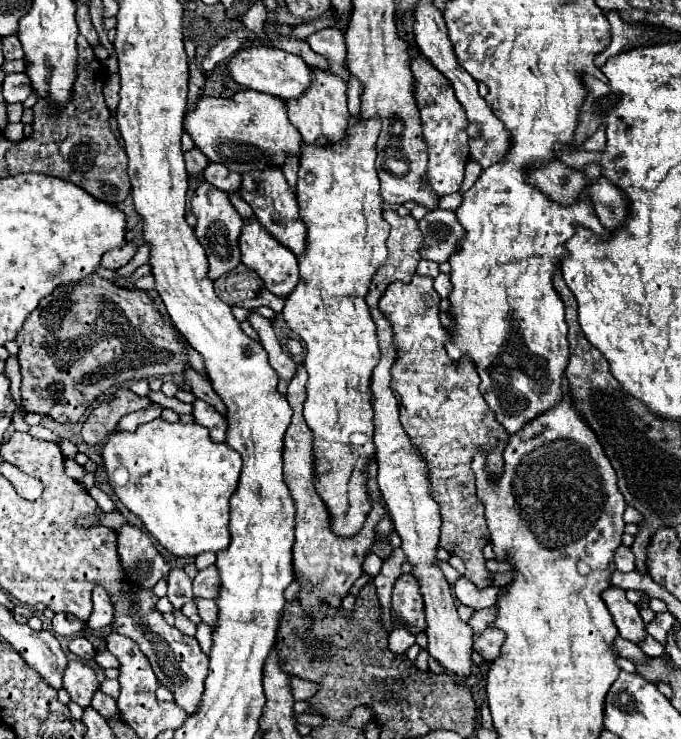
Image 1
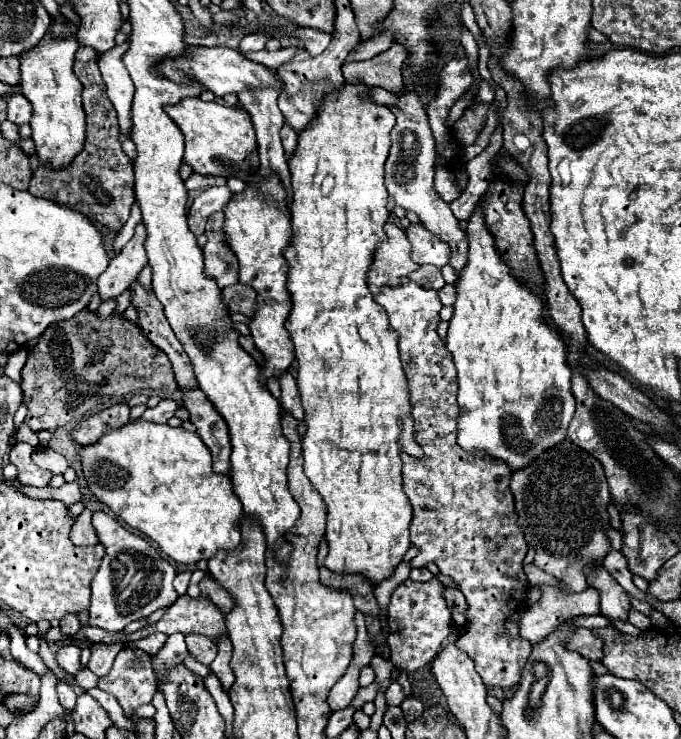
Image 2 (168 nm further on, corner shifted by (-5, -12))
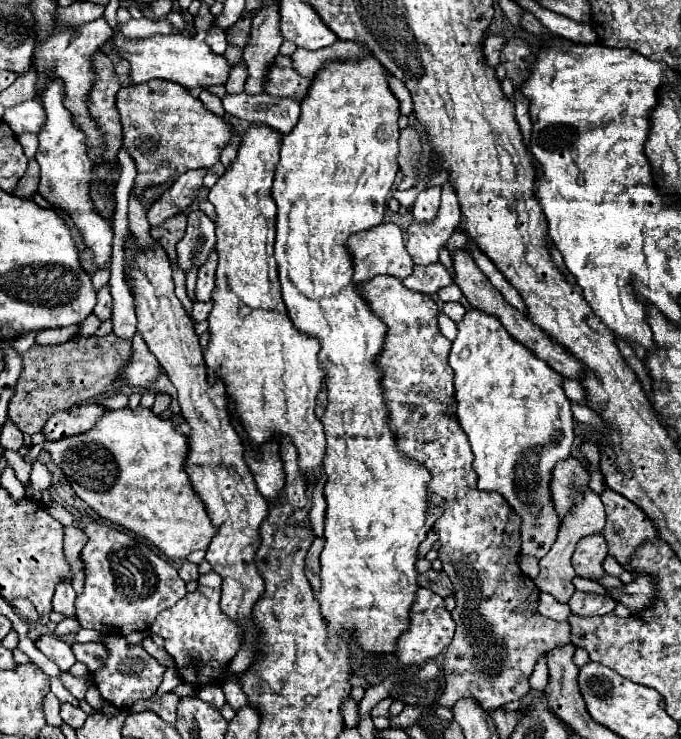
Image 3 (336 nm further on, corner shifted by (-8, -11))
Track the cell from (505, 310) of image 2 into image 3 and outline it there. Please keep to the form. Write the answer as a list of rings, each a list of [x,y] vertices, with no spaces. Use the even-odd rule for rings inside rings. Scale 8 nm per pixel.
[[[475,307],[467,309],[465,317],[457,323],[457,337],[449,355],[449,365],[455,371],[455,397],[457,397],[457,419],[469,437],[471,451],[475,455],[473,469],[479,475],[477,487],[481,491],[497,491],[507,503],[521,515],[521,553],[541,559],[555,543],[559,531],[559,519],[553,515],[549,499],[549,469],[559,459],[565,459],[573,447],[573,411],[571,401],[563,391],[565,377],[553,371],[543,359],[519,343],[501,325],[499,317],[483,313]]]

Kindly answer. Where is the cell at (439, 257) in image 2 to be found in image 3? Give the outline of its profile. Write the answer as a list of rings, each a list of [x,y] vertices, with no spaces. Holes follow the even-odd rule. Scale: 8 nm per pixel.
[[[447,181],[443,185],[441,207],[433,221],[413,221],[407,229],[407,251],[417,265],[431,265],[439,261],[441,247],[447,245],[453,235],[457,221],[461,219],[461,209],[457,201],[457,191]]]

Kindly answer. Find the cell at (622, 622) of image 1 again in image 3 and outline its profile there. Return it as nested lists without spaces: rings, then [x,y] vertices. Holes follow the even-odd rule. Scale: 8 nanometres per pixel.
[[[587,535],[581,539],[573,553],[573,569],[579,577],[587,579],[601,579],[605,577],[603,561],[609,555],[609,547],[605,537],[601,535]]]

